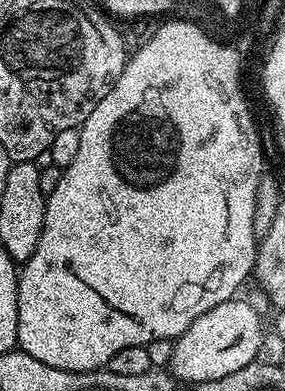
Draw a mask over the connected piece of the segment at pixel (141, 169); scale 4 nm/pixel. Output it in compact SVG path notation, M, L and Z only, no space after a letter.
M175 17L169 18L167 21L169 23L164 21L159 24L154 37L146 42L146 45L127 56L122 73L118 77L118 81L114 81L110 93L106 93L106 97L102 97L102 101L98 101L94 113L90 113L90 117L86 117L86 121L78 128L80 132L78 154L74 156L74 161L70 161L68 167L63 168L61 181L59 181L54 193L50 193L44 204L44 224L42 225L42 237L38 241L38 249L34 249L32 256L19 268L18 333L16 334L19 350L25 351L27 355L35 357L46 365L54 365L54 369L98 371L107 368L110 357L114 357L114 353L119 353L121 349L147 347L150 341L158 341L159 339L175 341L190 324L198 317L202 317L202 313L214 309L214 305L222 305L228 299L233 298L239 292L236 290L247 279L250 279L256 265L258 240L254 233L254 201L258 193L258 181L261 175L265 174L266 167L264 167L264 147L260 144L260 135L256 132L256 123L252 120L251 109L248 108L246 91L236 91L236 59L232 59L232 51L224 51L224 47L216 47L216 43L208 43L208 39L204 39L204 35L200 35L200 31L196 31L196 27L191 27L188 21Z

